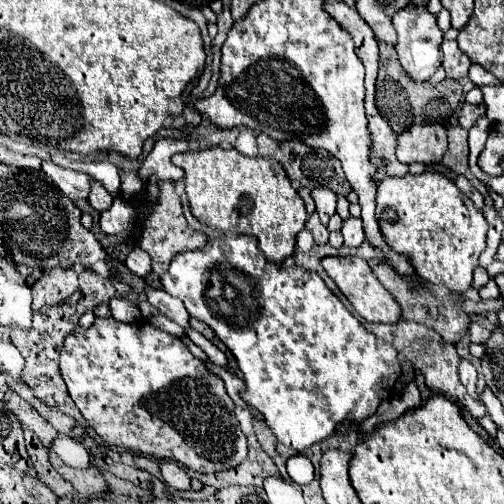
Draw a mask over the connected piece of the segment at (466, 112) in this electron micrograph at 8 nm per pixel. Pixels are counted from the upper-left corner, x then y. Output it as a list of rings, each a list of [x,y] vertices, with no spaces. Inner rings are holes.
[[[464,104],[462,110],[458,112],[458,118],[460,118],[460,126],[464,130],[470,130],[478,118],[486,116],[486,104]]]

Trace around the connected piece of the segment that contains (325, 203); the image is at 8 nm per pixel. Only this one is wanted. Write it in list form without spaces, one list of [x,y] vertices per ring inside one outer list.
[[[316,188],[316,190],[312,190],[312,198],[316,202],[316,212],[318,212],[322,224],[328,224],[330,216],[336,214],[336,202],[338,202],[336,194],[330,192],[328,188]]]

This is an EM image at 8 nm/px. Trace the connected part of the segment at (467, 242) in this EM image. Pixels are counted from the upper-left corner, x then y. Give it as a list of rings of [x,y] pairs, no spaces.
[[[422,172],[422,174],[406,174],[404,178],[384,178],[378,184],[376,196],[376,216],[380,220],[382,234],[390,248],[410,256],[416,274],[426,280],[428,284],[442,284],[450,292],[464,294],[472,284],[472,270],[478,266],[478,258],[486,248],[486,232],[488,222],[482,212],[478,212],[472,200],[456,188],[452,180],[436,172]]]

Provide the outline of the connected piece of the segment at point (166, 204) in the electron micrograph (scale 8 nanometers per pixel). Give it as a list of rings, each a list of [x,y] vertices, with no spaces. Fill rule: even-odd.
[[[164,182],[160,186],[162,196],[160,196],[160,204],[154,208],[152,216],[140,220],[140,246],[152,256],[152,270],[154,274],[162,276],[168,270],[168,264],[172,262],[174,256],[178,256],[180,252],[188,252],[188,250],[196,250],[202,244],[208,242],[204,232],[198,232],[194,228],[190,228],[190,224],[184,218],[182,206],[180,206],[180,198],[176,194],[176,186],[172,182]]]

